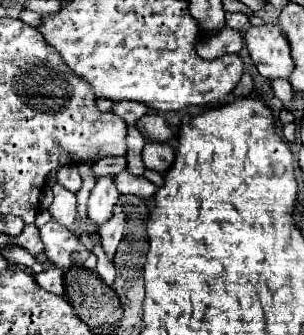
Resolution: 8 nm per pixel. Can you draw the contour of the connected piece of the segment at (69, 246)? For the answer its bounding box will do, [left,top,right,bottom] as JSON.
[41,221,91,269]

